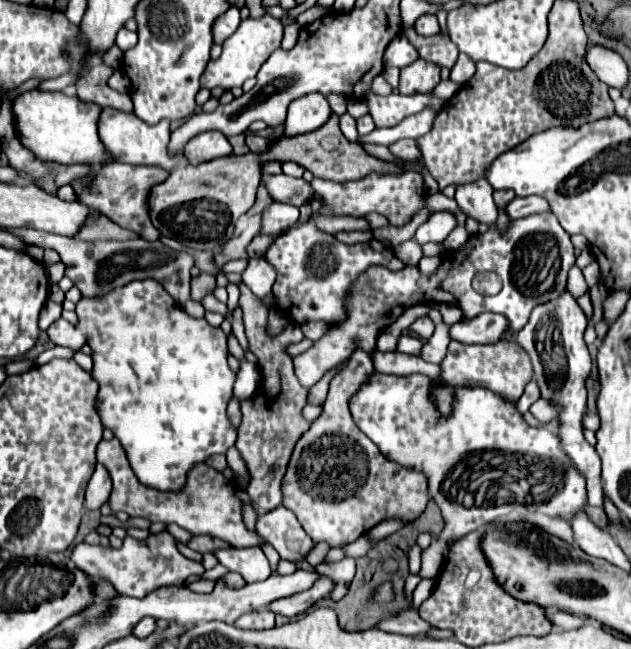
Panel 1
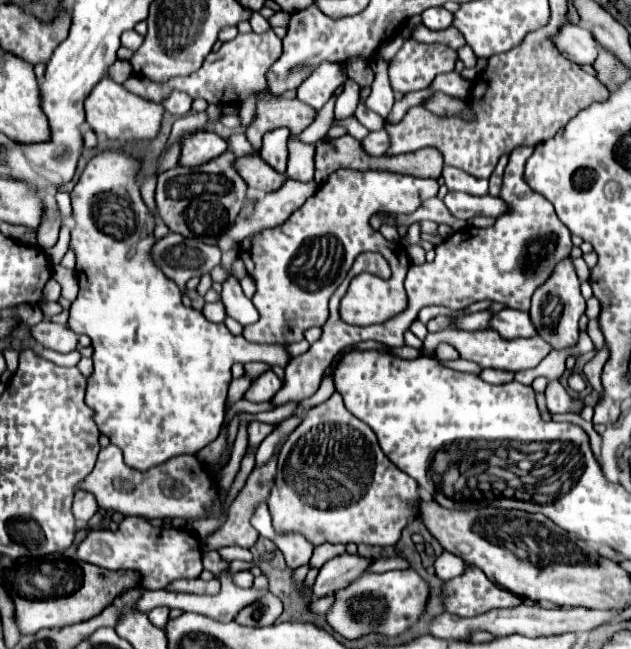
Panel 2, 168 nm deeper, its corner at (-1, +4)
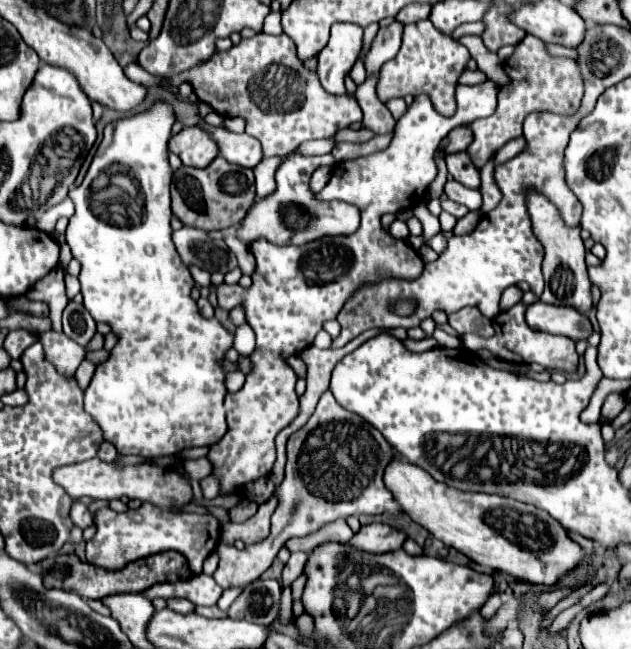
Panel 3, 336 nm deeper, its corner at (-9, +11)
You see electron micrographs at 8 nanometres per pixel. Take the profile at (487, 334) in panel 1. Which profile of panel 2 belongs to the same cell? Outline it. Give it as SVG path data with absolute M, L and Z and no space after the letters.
M504 308L496 314L492 314L488 330L498 332L504 340L530 338L530 336L536 334L536 330L532 328L532 322L528 320L528 314L516 312L516 310L510 310L510 308Z

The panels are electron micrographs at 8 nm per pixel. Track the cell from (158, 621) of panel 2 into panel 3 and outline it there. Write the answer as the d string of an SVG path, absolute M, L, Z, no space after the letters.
M168 599L168 609L186 615L186 613L194 611L194 603L190 603L188 599Z

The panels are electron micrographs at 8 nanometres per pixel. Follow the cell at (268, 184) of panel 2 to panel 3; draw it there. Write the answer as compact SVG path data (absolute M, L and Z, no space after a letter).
M200 121L198 125L216 141L220 155L228 163L236 163L236 165L244 165L244 167L252 169L262 159L260 141L256 141L254 137L250 137L246 133L236 135L222 127L212 127L206 121Z

